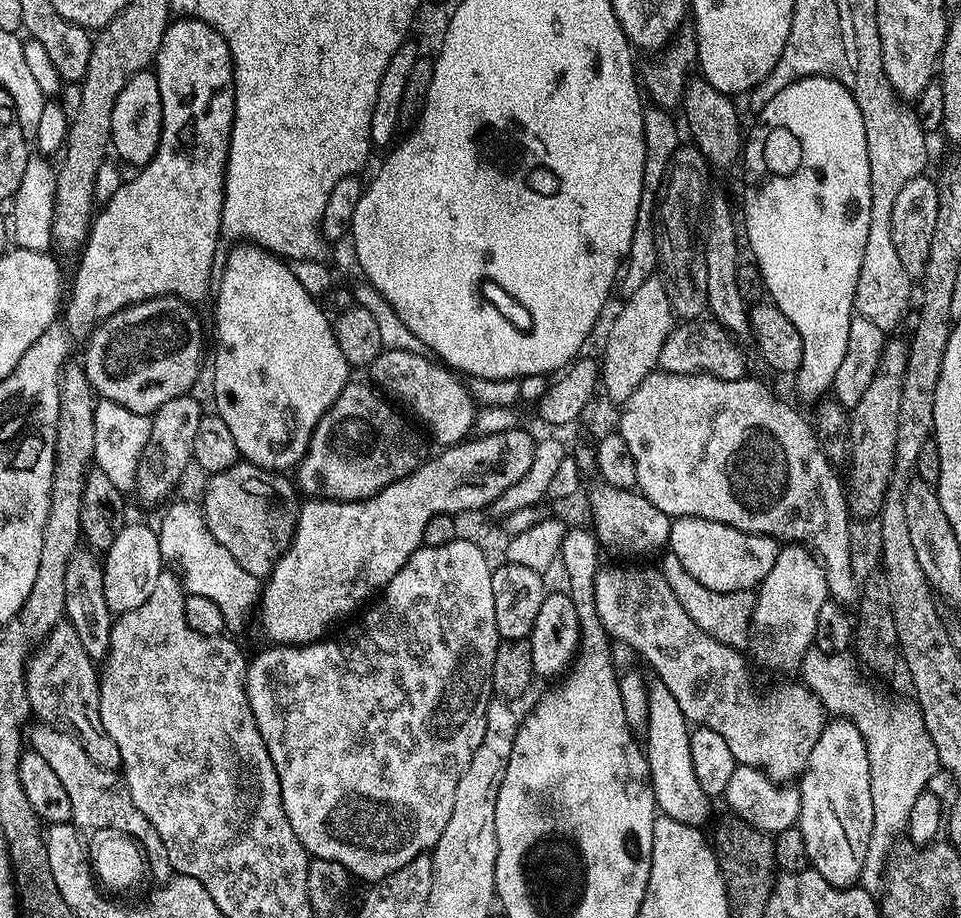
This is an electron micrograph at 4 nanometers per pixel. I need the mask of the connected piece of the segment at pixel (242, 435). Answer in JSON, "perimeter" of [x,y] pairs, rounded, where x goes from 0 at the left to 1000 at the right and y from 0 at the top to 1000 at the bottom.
{"perimeter":[[[250,264],[245,267],[246,270],[233,283],[233,297],[228,297],[227,309],[229,305],[229,319],[225,322],[225,370],[227,377],[221,397],[221,431],[223,434],[223,449],[228,452],[239,468],[240,476],[243,479],[243,486],[247,487],[249,496],[257,503],[270,510],[277,511],[279,514],[299,515],[307,511],[312,504],[313,499],[318,495],[323,477],[339,447],[356,429],[356,425],[364,416],[364,398],[360,390],[356,390],[356,381],[352,381],[350,364],[347,350],[341,349],[341,344],[328,331],[330,329],[327,322],[319,318],[310,307],[310,303],[304,297],[303,291],[292,280],[285,279],[278,275],[276,270],[270,270],[267,266],[261,264]]]}

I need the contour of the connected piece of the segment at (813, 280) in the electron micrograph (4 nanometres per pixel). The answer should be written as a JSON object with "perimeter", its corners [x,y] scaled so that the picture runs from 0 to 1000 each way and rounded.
{"perimeter":[[[844,83],[843,85],[831,86],[830,89],[823,90],[822,94],[818,94],[818,97],[812,99],[810,102],[805,102],[805,107],[801,107],[801,111],[797,111],[797,115],[791,123],[786,127],[787,136],[783,139],[783,145],[777,145],[776,156],[773,158],[772,167],[772,182],[774,181],[774,244],[772,240],[772,253],[776,258],[778,256],[778,270],[783,273],[783,279],[787,282],[787,288],[791,291],[791,301],[795,304],[795,314],[800,318],[802,330],[807,333],[810,338],[814,340],[822,349],[826,351],[826,357],[830,359],[830,364],[834,365],[835,370],[835,390],[832,400],[826,406],[826,423],[829,431],[837,438],[850,439],[854,437],[865,426],[867,418],[867,412],[872,404],[872,400],[876,395],[876,390],[879,389],[880,385],[880,371],[883,369],[883,361],[887,345],[889,343],[889,320],[890,313],[893,308],[894,295],[896,293],[897,279],[901,273],[902,255],[904,254],[905,247],[905,168],[901,163],[901,137],[897,133],[897,120],[893,120],[893,111],[889,111],[888,103],[884,102],[884,98],[880,98],[880,94],[876,94],[876,89],[872,89],[870,86],[864,86],[862,83]]]}

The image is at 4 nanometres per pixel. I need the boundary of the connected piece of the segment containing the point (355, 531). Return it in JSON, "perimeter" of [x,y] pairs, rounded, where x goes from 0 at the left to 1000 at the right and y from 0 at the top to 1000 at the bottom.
{"perimeter":[[[529,466],[525,471],[512,471],[509,475],[487,477],[467,485],[454,498],[442,500],[422,521],[411,523],[398,535],[375,545],[317,546],[309,557],[307,582],[300,597],[287,610],[286,617],[272,642],[268,663],[271,678],[282,700],[291,704],[325,702],[338,696],[354,678],[358,676],[385,649],[390,650],[410,625],[438,596],[441,573],[455,561],[475,562],[483,556],[507,554],[547,512],[556,497],[559,480],[541,466]]]}

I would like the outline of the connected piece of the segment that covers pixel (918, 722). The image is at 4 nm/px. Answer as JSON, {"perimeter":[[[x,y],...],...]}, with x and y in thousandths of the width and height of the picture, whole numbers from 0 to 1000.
{"perimeter":[[[842,708],[830,729],[835,737],[837,748],[842,749],[855,765],[858,777],[870,782],[886,784],[893,797],[899,805],[901,821],[904,822],[905,841],[905,864],[909,883],[908,904],[901,926],[898,946],[894,954],[896,966],[905,973],[913,973],[919,966],[920,948],[923,944],[923,937],[931,920],[931,913],[944,903],[948,879],[954,874],[954,869],[966,857],[966,852],[978,841],[978,828],[975,826],[975,817],[972,815],[971,806],[964,795],[961,783],[958,780],[956,770],[949,765],[946,767],[932,767],[927,771],[924,767],[916,764],[916,758],[903,745],[895,742],[893,733],[887,729],[881,714],[860,715],[848,708]]]}

